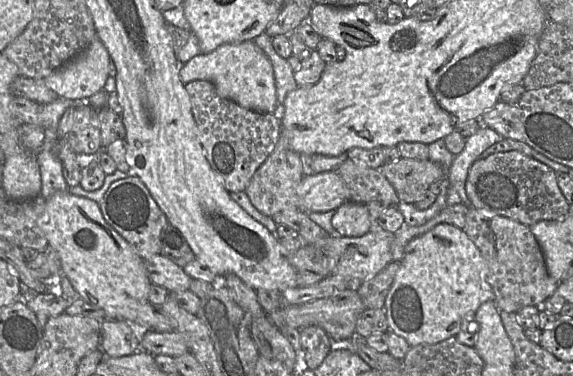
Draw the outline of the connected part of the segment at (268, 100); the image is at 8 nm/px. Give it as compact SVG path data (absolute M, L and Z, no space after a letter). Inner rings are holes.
M252 40L223 44L210 53L193 57L182 65L180 78L184 85L195 80L209 81L220 97L259 113L275 114L279 105L272 63Z

